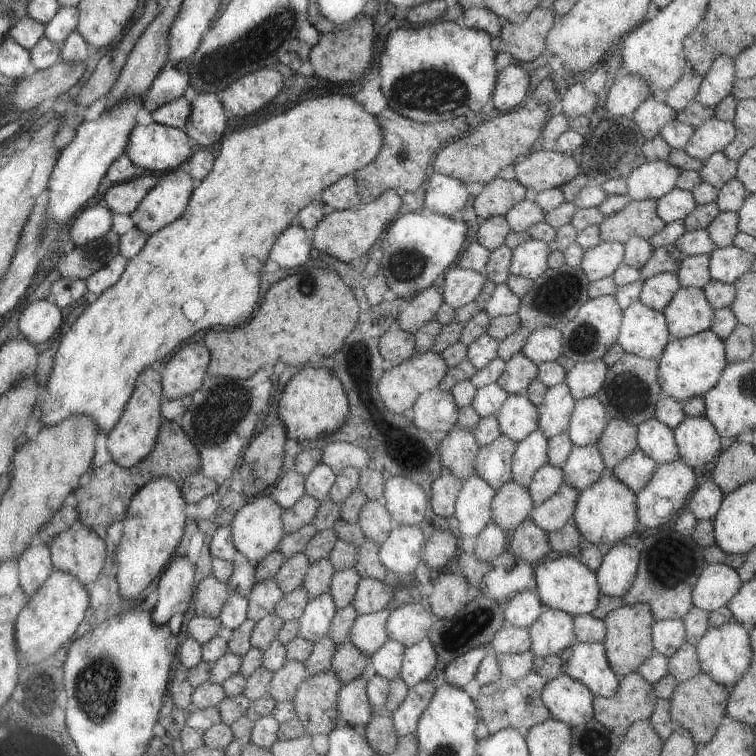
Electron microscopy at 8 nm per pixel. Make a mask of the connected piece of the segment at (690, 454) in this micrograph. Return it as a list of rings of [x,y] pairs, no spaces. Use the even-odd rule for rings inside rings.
[[[684,417],[672,431],[678,459],[691,469],[708,464],[721,450],[720,436],[705,417]]]

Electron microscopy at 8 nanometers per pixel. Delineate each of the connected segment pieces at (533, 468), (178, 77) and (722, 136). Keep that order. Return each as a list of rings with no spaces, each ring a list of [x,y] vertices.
[[[535,429],[521,442],[516,442],[513,449],[510,468],[511,482],[527,488],[532,476],[547,463],[546,438]]]
[[[165,64],[146,90],[143,108],[151,113],[156,108],[183,97],[187,86],[189,86],[187,72],[177,70],[173,64]]]
[[[713,116],[694,128],[682,149],[687,156],[704,161],[714,152],[723,150],[734,136],[732,121],[722,121]]]

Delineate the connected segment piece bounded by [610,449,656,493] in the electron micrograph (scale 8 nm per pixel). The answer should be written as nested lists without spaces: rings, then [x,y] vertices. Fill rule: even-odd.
[[[635,449],[610,472],[613,478],[636,493],[649,482],[655,467],[656,464],[653,460],[645,456],[641,450]]]

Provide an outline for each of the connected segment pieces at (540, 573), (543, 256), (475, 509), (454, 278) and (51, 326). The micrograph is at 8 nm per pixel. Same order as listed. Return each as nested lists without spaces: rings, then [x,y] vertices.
[[[555,556],[543,564],[535,565],[534,576],[534,590],[539,600],[549,609],[567,612],[574,617],[590,614],[599,602],[600,592],[594,572],[573,556]]]
[[[527,239],[513,248],[508,274],[536,279],[548,268],[546,260],[549,253],[548,243],[537,239]]]
[[[475,474],[464,480],[452,514],[457,520],[455,534],[458,538],[475,536],[491,521],[489,506],[495,491]]]
[[[459,267],[446,270],[438,282],[444,303],[454,309],[469,304],[483,288],[485,279],[484,274],[475,270]]]
[[[50,298],[35,300],[18,314],[16,330],[33,345],[45,342],[59,328],[61,314],[63,310],[57,308]]]

